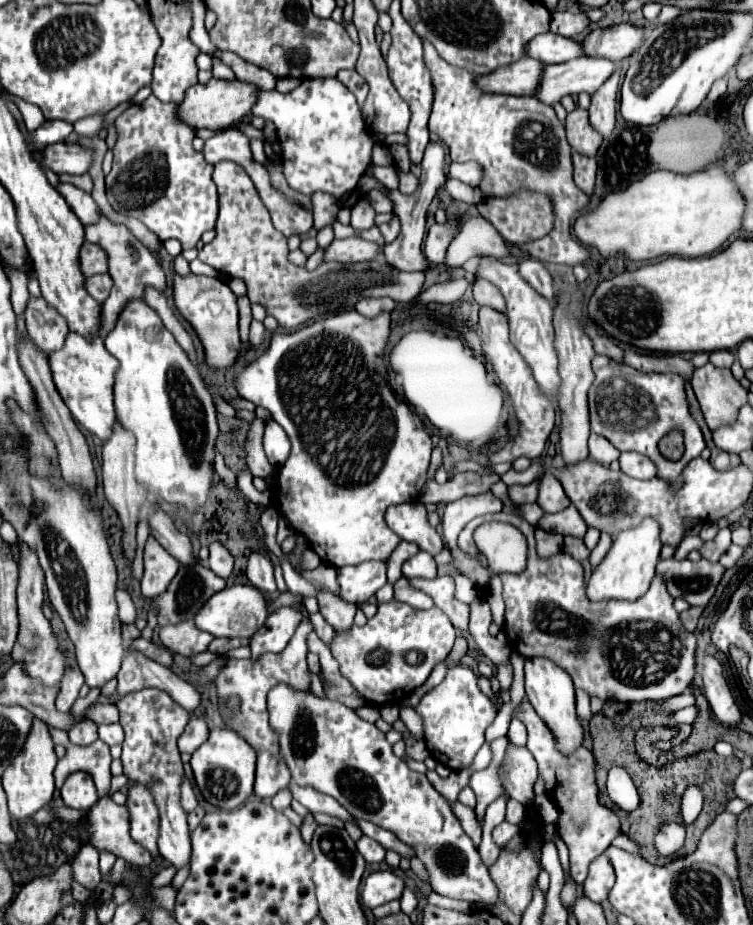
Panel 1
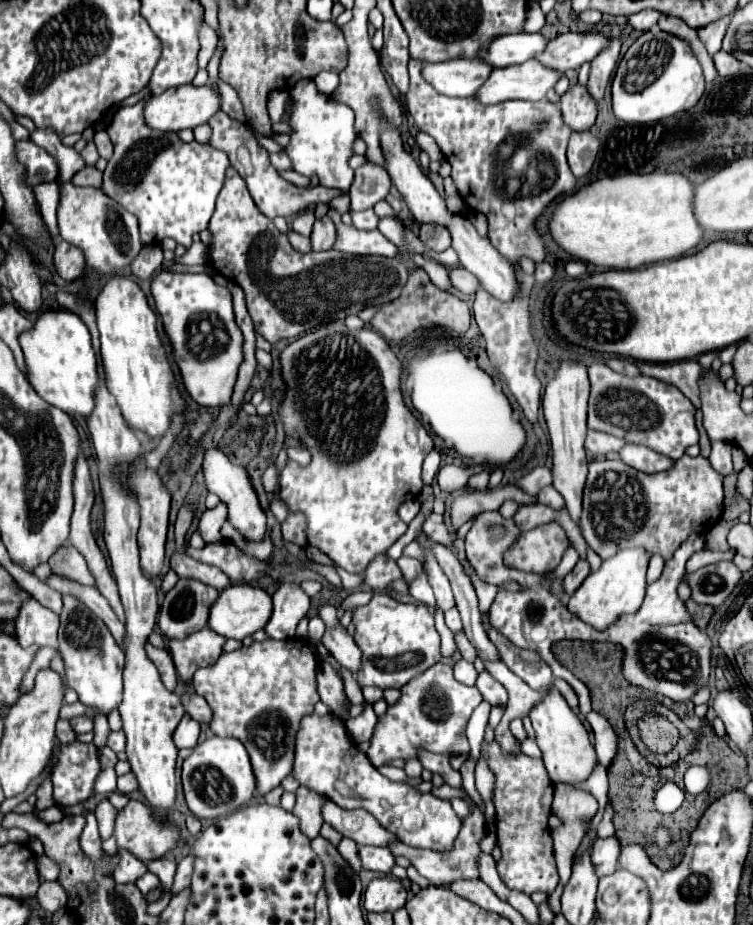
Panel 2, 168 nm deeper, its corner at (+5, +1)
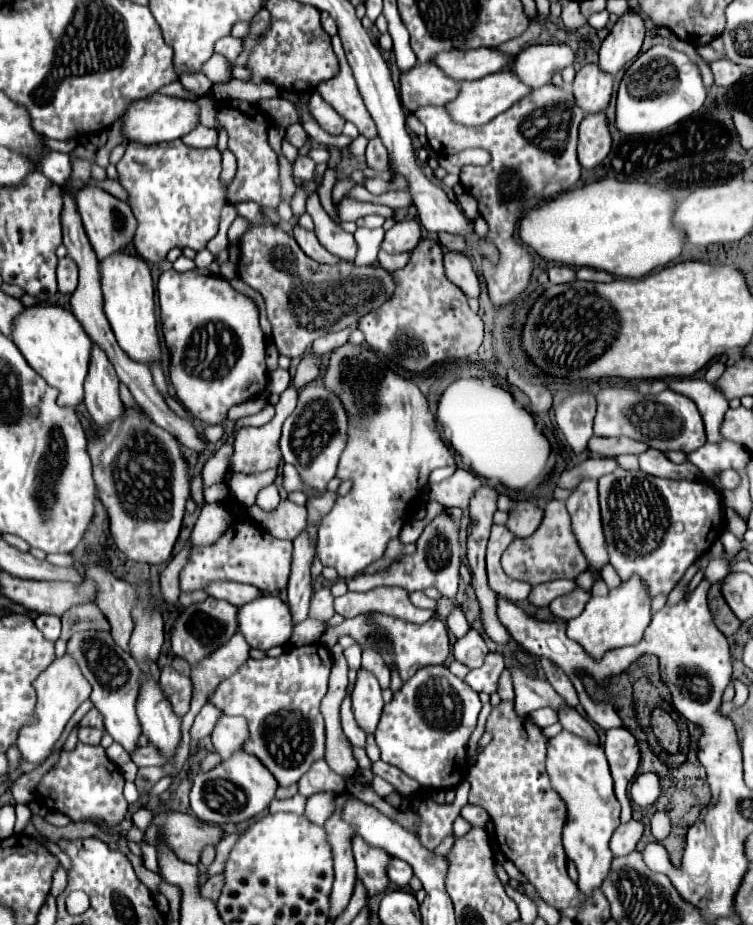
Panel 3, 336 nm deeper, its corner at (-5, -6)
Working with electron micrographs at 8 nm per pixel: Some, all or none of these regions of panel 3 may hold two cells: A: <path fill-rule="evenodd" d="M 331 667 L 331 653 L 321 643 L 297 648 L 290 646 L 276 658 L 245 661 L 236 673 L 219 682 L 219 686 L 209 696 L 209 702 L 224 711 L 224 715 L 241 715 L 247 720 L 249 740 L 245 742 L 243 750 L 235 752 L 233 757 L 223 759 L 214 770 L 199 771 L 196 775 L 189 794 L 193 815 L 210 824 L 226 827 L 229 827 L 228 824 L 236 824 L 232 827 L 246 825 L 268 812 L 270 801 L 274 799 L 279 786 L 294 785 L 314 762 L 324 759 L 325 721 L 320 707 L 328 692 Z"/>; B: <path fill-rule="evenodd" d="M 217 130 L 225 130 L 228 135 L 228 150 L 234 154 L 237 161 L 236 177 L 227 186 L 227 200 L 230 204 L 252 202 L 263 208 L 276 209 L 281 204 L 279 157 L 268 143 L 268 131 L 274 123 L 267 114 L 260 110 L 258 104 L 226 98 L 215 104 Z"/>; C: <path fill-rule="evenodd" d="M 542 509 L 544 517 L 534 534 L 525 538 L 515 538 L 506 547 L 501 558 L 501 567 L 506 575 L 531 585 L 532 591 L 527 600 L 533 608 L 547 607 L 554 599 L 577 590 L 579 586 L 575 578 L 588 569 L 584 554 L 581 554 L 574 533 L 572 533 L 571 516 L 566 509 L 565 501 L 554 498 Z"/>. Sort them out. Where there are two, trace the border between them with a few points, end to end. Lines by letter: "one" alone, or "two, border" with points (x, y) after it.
A: two, border (242, 750), (251, 753), (272, 774), (279, 785)
B: one
C: two, border (574, 579), (551, 579), (540, 582), (532, 587)

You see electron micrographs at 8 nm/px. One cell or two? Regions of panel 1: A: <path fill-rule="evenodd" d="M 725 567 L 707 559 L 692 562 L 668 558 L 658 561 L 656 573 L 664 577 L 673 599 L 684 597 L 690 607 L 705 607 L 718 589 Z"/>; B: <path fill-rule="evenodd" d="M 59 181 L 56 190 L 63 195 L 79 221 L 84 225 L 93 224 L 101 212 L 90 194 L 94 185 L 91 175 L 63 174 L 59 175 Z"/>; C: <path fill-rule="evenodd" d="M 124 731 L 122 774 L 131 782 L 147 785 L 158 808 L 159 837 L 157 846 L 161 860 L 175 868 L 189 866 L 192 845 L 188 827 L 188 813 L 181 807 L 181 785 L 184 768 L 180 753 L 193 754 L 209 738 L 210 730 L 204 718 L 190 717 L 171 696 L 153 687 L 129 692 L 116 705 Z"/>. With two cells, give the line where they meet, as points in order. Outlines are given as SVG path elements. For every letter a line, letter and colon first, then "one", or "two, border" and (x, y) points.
A: one
B: two, border (60, 183), (73, 183), (89, 193)
C: two, border (190, 717), (177, 738), (177, 749), (180, 752)

